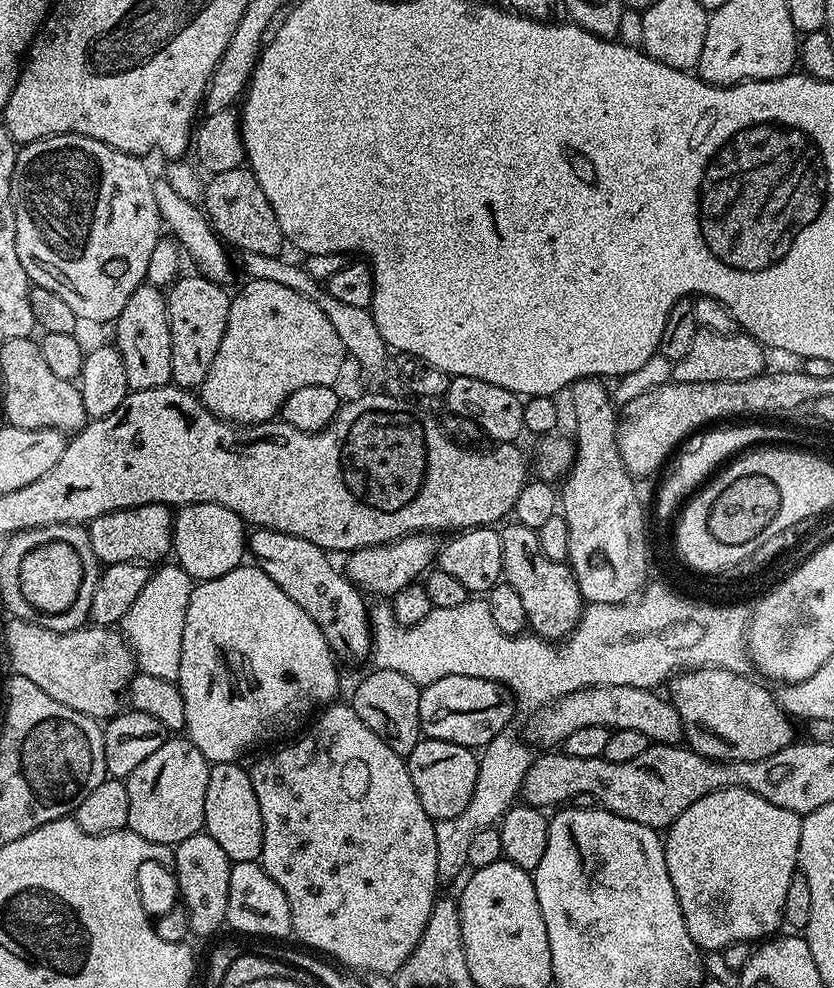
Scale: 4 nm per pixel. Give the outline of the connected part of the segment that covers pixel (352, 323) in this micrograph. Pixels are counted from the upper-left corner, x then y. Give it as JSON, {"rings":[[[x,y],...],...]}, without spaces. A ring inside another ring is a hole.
{"rings":[[[253,252],[241,253],[240,259],[242,259],[242,266],[249,279],[281,283],[282,286],[287,286],[290,290],[295,290],[314,301],[330,319],[330,324],[337,331],[338,338],[342,340],[349,357],[351,359],[353,357],[368,375],[378,376],[385,370],[388,347],[382,339],[381,332],[378,330],[369,309],[347,305],[346,302],[339,301],[328,292],[321,281],[312,278],[299,263],[292,264],[284,261],[284,258],[280,256],[254,254]]]}

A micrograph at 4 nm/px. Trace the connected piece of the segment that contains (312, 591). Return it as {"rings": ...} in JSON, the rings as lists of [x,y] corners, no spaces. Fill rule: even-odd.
{"rings":[[[256,528],[247,537],[246,548],[254,559],[255,567],[264,571],[322,630],[326,642],[337,657],[360,660],[372,650],[372,621],[369,605],[364,605],[365,597],[359,588],[332,565],[333,557],[325,549],[306,542],[306,538],[294,534],[282,534],[269,528]]]}

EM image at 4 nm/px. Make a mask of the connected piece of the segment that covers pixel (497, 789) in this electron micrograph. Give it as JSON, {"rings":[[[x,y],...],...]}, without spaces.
{"rings":[[[508,735],[495,736],[479,753],[478,782],[474,782],[470,806],[466,806],[458,818],[446,818],[434,823],[434,842],[438,842],[438,877],[441,881],[454,879],[466,868],[474,834],[478,834],[478,830],[493,827],[520,796],[524,775],[526,770],[530,770],[534,752],[521,737],[520,741],[518,737]]]}

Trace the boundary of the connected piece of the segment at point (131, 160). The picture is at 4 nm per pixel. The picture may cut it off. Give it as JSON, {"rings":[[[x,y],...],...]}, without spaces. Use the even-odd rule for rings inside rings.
{"rings":[[[47,136],[45,140],[35,140],[33,144],[25,144],[17,151],[12,175],[12,205],[16,215],[16,245],[18,246],[18,262],[22,262],[22,270],[26,270],[29,281],[35,286],[58,294],[64,302],[74,310],[74,314],[81,321],[108,320],[115,321],[118,314],[122,314],[122,306],[130,302],[130,294],[138,290],[145,283],[147,266],[154,246],[161,240],[162,223],[158,205],[153,195],[153,173],[148,173],[145,161],[139,156],[131,156],[117,148],[106,146],[106,142],[98,142],[89,136]]]}

